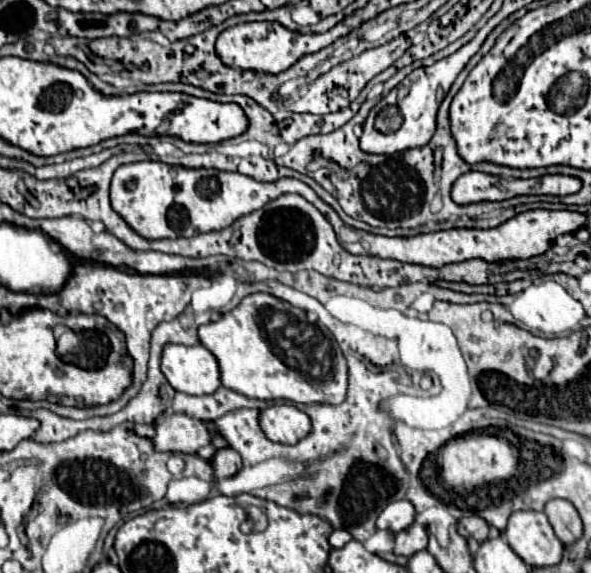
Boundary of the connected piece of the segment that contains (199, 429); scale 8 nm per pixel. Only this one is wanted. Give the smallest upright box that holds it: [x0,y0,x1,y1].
[152,414,212,454]

